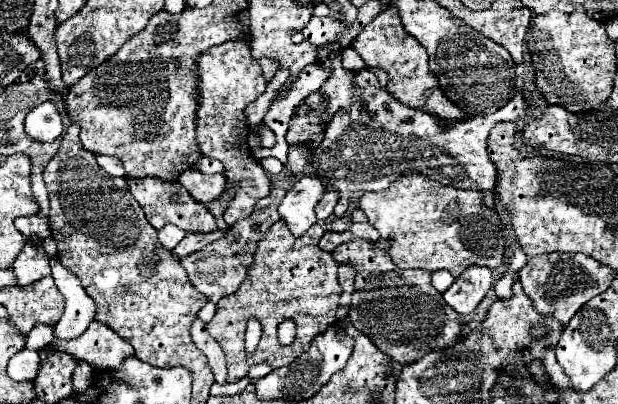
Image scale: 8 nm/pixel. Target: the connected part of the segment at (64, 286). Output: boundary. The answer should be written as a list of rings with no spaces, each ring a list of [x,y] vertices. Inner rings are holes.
[[[52,257],[50,265],[52,265],[52,277],[58,285],[58,291],[64,295],[64,301],[66,301],[66,309],[54,327],[54,337],[74,339],[82,335],[88,329],[88,325],[94,321],[96,305],[92,297],[86,295],[80,279],[76,279],[74,273],[70,273],[64,265],[60,265],[58,257]]]

